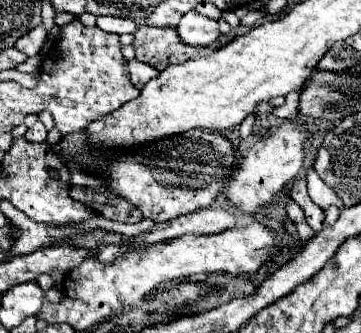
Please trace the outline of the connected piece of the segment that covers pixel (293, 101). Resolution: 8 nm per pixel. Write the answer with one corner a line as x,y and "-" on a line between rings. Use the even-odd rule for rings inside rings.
300,90
290,92
286,96
286,102
280,106
278,112
274,112
274,116
278,116
278,118
296,118
298,116
298,102
300,102

